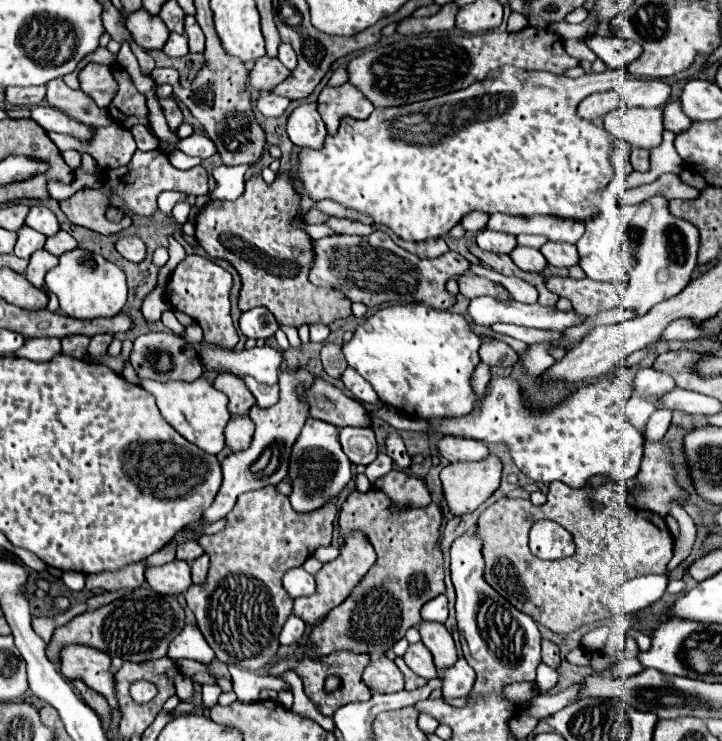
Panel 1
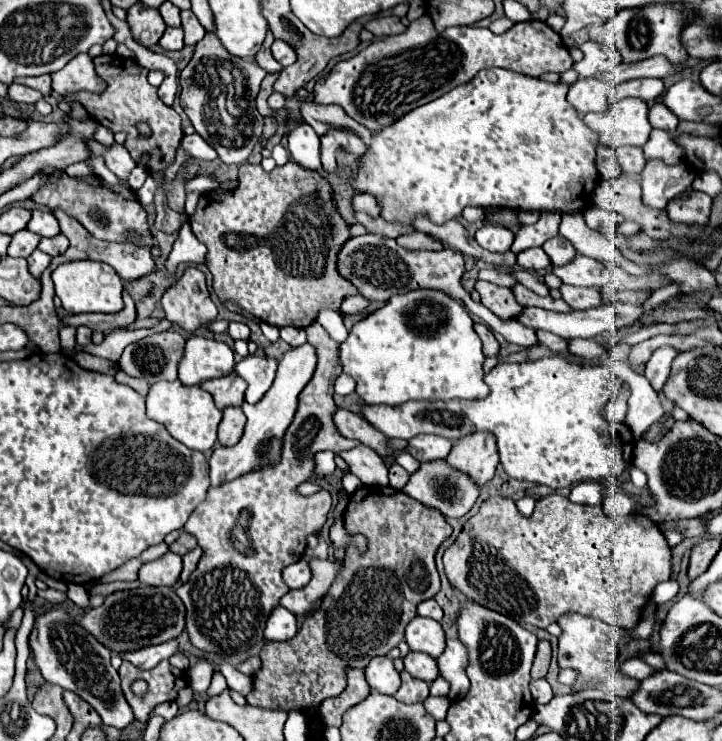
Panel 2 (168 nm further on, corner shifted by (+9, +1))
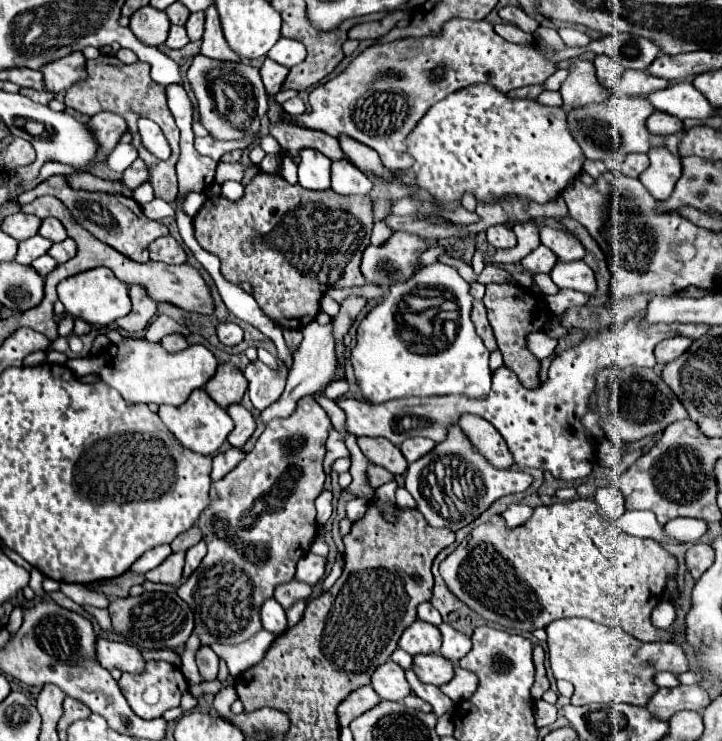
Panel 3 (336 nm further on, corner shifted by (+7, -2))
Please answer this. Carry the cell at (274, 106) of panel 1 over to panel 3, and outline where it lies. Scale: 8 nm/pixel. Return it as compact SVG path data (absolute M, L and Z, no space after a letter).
M296 96L296 98L292 98L292 100L286 100L282 108L284 108L284 112L294 114L294 116L298 116L298 114L304 114L304 112L306 112L306 104L304 104L304 100L300 100L298 96Z

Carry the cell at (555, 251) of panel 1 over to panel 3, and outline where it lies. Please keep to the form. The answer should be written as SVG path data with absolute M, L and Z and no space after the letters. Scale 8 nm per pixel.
M542 226L540 228L540 242L548 246L560 260L570 262L570 260L582 260L586 256L584 246L568 232L562 232L552 226Z

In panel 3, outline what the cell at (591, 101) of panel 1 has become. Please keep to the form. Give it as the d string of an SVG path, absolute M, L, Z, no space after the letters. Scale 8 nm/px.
M572 58L572 64L568 70L570 74L560 86L560 94L568 108L594 104L610 96L608 90L602 90L602 86L598 86L598 78L594 78L596 70L590 60Z

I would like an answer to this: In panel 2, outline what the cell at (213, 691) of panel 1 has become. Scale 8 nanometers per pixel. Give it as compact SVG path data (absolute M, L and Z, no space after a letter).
M198 661L194 667L190 667L186 671L188 685L198 693L206 693L210 679L212 679L212 673L214 673L214 667L208 661Z

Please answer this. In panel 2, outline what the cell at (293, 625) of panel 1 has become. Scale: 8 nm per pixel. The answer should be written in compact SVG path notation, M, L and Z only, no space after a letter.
M280 605L276 607L276 611L272 611L264 629L264 637L268 641L288 641L296 635L296 631L298 631L296 617Z

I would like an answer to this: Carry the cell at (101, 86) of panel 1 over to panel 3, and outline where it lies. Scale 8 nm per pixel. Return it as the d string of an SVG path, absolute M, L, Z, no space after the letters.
M74 52L74 54L68 54L64 58L44 64L40 68L40 72L44 74L44 88L50 92L56 92L56 94L62 90L68 90L74 82L78 82L86 76L84 62L86 62L84 54Z

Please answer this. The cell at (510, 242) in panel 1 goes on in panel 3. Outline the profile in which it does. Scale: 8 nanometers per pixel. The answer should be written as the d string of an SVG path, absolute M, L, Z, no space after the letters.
M492 226L488 228L488 242L494 248L514 248L516 246L516 236L510 226Z

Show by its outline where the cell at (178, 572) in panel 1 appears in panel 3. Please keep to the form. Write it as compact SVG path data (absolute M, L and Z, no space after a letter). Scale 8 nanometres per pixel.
M176 552L176 554L170 554L160 566L146 572L146 580L176 584L182 578L182 568L184 568L184 552Z

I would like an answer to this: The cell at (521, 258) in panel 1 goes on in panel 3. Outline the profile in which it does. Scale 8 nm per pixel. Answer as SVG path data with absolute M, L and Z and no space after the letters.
M538 246L534 252L530 252L526 258L522 258L520 262L522 262L522 266L528 270L528 272L532 272L532 274L538 274L538 272L550 272L552 268L554 268L554 264L556 264L556 254L554 252L550 252L546 246Z

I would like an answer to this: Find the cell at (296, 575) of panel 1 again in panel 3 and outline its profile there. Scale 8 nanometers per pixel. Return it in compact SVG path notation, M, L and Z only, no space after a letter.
M306 554L296 568L296 578L306 582L306 584L316 584L322 576L324 576L324 568L326 568L328 558L326 556L316 556L316 554Z

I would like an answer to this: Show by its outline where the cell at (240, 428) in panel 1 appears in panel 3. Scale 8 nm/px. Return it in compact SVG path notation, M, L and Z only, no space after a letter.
M232 404L226 408L226 412L230 414L230 418L234 420L234 430L230 432L228 436L228 442L234 446L234 448L242 448L248 438L254 434L256 430L256 420L254 416L250 414L250 410L246 410L242 404Z

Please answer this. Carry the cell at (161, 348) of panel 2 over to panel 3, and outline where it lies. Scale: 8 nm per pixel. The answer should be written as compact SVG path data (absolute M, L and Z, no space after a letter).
M172 334L172 336L162 338L160 344L166 346L166 350L170 350L170 352L180 352L180 350L186 350L186 348L188 348L186 338L182 338L182 336L178 336L178 334Z

